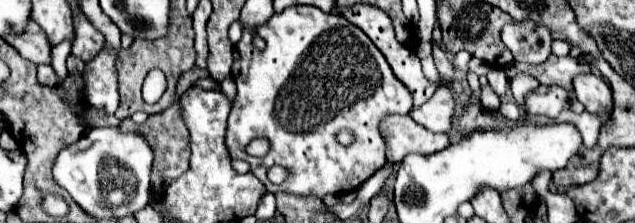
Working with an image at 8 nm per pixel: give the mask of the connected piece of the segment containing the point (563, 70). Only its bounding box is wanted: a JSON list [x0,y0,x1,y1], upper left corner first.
[505,55,591,89]

